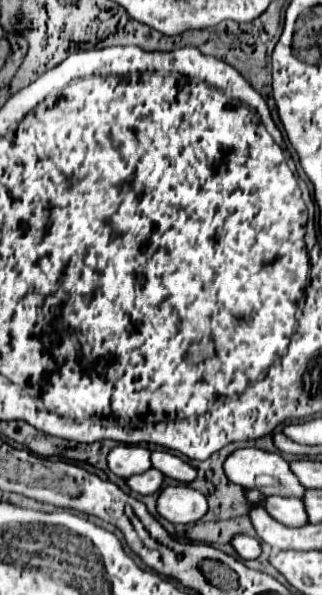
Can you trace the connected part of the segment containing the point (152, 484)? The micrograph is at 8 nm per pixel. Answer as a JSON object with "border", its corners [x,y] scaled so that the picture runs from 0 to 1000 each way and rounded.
{"border":[[[460,788],[441,798],[410,798],[404,805],[391,805],[391,812],[410,825],[422,825],[435,832],[472,832],[503,822],[509,795],[491,788]]]}

